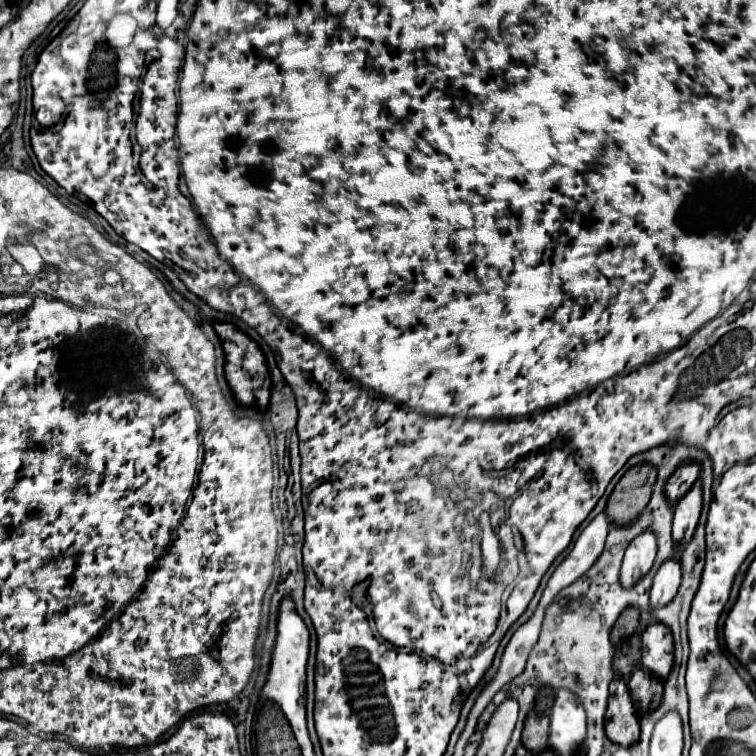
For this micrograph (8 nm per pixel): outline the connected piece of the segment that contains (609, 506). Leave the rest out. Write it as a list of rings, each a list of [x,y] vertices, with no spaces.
[[[636,465],[628,469],[616,483],[606,503],[606,515],[610,523],[622,527],[636,521],[650,501],[654,481],[656,469],[652,465]]]

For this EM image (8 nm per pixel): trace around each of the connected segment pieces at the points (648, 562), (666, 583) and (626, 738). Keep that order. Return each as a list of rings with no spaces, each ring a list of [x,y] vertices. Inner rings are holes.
[[[646,531],[638,535],[626,549],[622,569],[620,569],[620,585],[624,589],[634,587],[654,565],[656,559],[656,537]]]
[[[676,559],[666,561],[658,569],[652,591],[650,591],[650,613],[662,609],[664,605],[668,605],[674,599],[674,595],[678,593],[678,587],[680,587],[680,577],[682,577],[682,571],[680,571],[680,563]]]
[[[616,679],[610,685],[606,711],[606,737],[620,747],[632,747],[640,741],[638,707],[630,697],[626,681]]]

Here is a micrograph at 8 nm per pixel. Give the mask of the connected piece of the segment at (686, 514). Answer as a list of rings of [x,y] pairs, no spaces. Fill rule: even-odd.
[[[696,481],[692,489],[676,503],[676,509],[674,509],[672,539],[678,547],[686,545],[692,539],[694,529],[698,525],[700,509],[702,509],[702,489],[700,489],[700,483]]]

